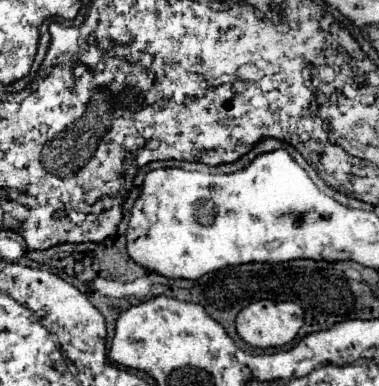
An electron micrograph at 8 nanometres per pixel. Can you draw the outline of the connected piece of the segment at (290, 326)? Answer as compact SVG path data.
M258 300L242 308L236 316L236 330L240 338L254 348L276 348L276 346L286 346L290 344L300 326L304 322L304 310L296 302L274 302L274 300Z

